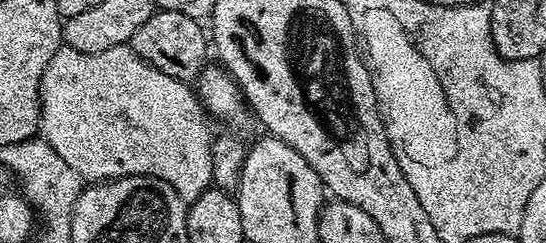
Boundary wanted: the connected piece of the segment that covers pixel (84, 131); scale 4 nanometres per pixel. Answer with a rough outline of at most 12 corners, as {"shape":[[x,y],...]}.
{"shape":[[128,45],[61,46],[40,135],[83,181],[151,175],[193,201],[212,130]]}

